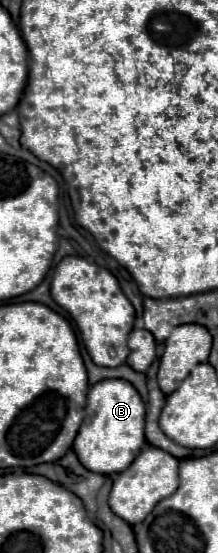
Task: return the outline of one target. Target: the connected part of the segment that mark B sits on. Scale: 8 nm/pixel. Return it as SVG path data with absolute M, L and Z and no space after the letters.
M101 380L89 388L85 414L87 418L83 420L73 442L73 450L79 462L87 470L105 476L129 468L145 444L145 404L139 392L127 380Z

